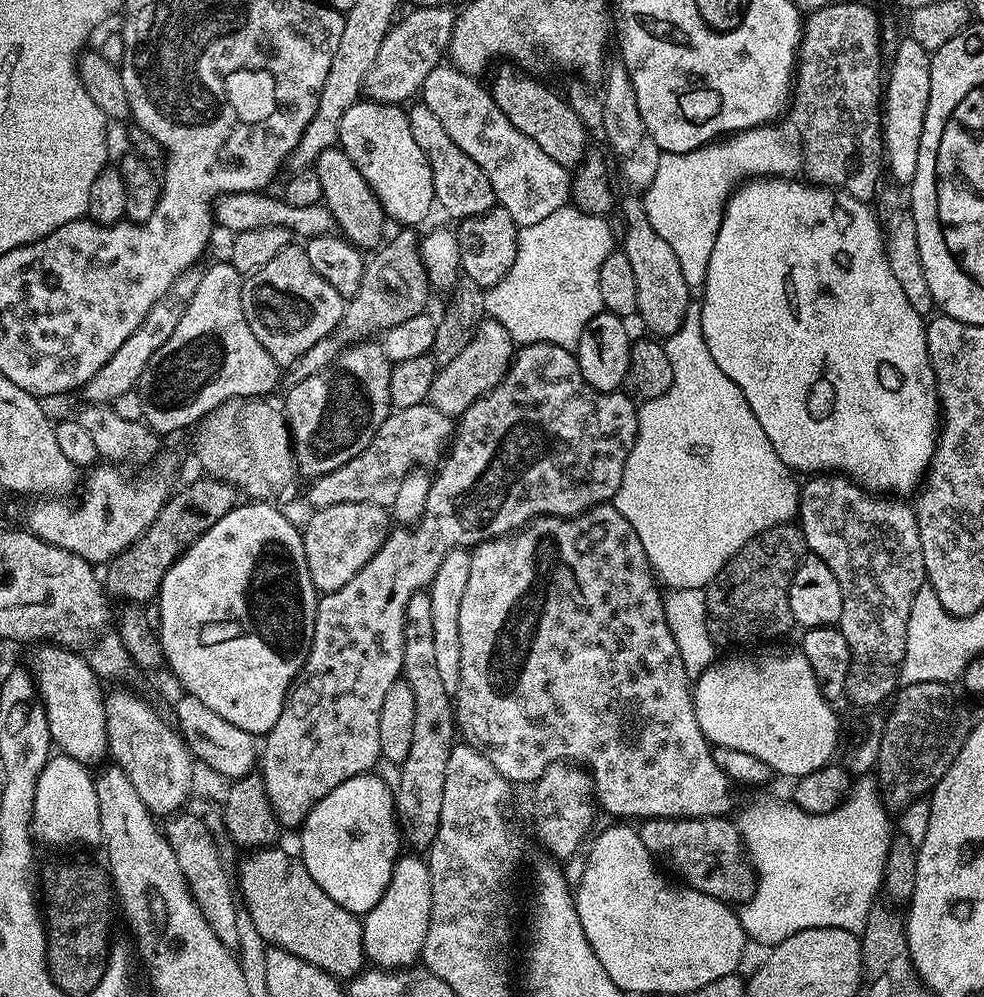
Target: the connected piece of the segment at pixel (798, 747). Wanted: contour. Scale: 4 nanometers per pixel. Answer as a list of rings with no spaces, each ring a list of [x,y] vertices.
[[[764,652],[761,656],[728,656],[717,659],[703,674],[695,677],[692,705],[702,734],[713,746],[730,746],[762,758],[773,773],[791,778],[814,774],[822,766],[833,763],[836,747],[840,744],[840,720],[836,717],[833,701],[822,694],[806,662],[806,654],[793,652]]]

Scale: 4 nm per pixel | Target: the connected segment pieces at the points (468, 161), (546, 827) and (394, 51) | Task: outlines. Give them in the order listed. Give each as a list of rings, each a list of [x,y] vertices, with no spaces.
[[[422,102],[412,105],[413,108],[407,109],[410,131],[414,133],[414,139],[418,141],[422,154],[426,154],[426,162],[430,166],[430,174],[434,182],[436,204],[444,207],[456,222],[489,212],[491,208],[497,207],[494,186],[490,186],[490,178],[482,174],[482,166],[478,166],[478,162],[474,162],[474,158],[464,153],[454,143],[454,138],[446,134],[442,121],[435,116],[434,110],[430,110],[430,106]]]
[[[559,760],[546,766],[532,790],[532,824],[536,827],[536,836],[550,855],[557,856],[552,858],[565,862],[585,847],[588,831],[596,820],[598,805],[592,790],[592,778],[579,763]]]
[[[449,5],[442,7],[415,7],[410,14],[393,23],[382,47],[378,50],[378,58],[370,66],[370,72],[364,79],[363,95],[369,100],[377,100],[380,104],[402,104],[404,100],[416,95],[423,89],[426,77],[434,70],[447,53],[449,40],[453,34],[455,11]]]

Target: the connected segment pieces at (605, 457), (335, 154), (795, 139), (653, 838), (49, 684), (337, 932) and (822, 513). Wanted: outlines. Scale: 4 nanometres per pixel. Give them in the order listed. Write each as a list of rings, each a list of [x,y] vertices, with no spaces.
[[[538,342],[537,344],[526,344],[523,345],[515,353],[513,362],[508,368],[507,374],[502,378],[502,382],[498,382],[498,386],[494,390],[490,390],[484,397],[480,400],[476,400],[468,407],[467,410],[458,418],[458,423],[454,428],[454,435],[450,441],[450,447],[447,449],[446,455],[439,461],[438,467],[435,469],[432,476],[432,485],[430,486],[430,494],[426,494],[426,510],[422,510],[422,518],[417,520],[414,527],[408,526],[396,526],[389,531],[388,537],[382,542],[382,546],[378,550],[378,554],[374,554],[374,558],[370,558],[370,562],[366,562],[366,566],[362,566],[362,570],[358,570],[358,574],[354,574],[354,578],[350,578],[350,582],[346,582],[346,586],[342,586],[342,590],[334,590],[333,592],[323,593],[317,599],[316,602],[316,617],[314,618],[314,638],[310,642],[310,654],[306,658],[306,662],[302,666],[302,670],[296,676],[296,682],[288,690],[288,696],[284,700],[284,705],[282,706],[282,714],[278,714],[278,722],[274,722],[272,729],[267,732],[262,740],[262,751],[258,756],[258,772],[259,775],[264,778],[264,785],[266,786],[266,794],[270,798],[270,804],[274,806],[274,812],[276,816],[280,819],[281,825],[285,829],[293,828],[293,830],[299,829],[303,825],[304,820],[310,814],[310,810],[314,810],[314,806],[322,798],[326,798],[326,794],[330,794],[330,790],[334,790],[334,786],[338,786],[342,782],[346,782],[350,778],[355,776],[363,776],[365,774],[371,773],[372,768],[376,764],[376,760],[381,759],[380,747],[378,746],[378,713],[382,711],[382,702],[384,701],[386,690],[390,690],[390,686],[394,686],[394,682],[401,679],[404,667],[402,666],[402,646],[404,645],[404,623],[406,622],[406,606],[410,602],[410,598],[416,592],[423,592],[425,589],[431,585],[434,574],[438,574],[438,566],[442,566],[442,558],[446,558],[446,554],[450,554],[450,550],[455,548],[462,548],[465,550],[471,550],[476,547],[476,545],[486,542],[487,540],[497,540],[499,536],[507,536],[511,533],[520,531],[521,528],[526,524],[532,523],[533,520],[538,516],[580,516],[584,512],[589,512],[594,506],[599,504],[606,504],[616,499],[616,491],[618,486],[622,486],[622,470],[626,470],[626,458],[630,458],[630,450],[634,446],[636,441],[636,435],[638,434],[638,404],[635,399],[626,397],[624,393],[619,390],[614,392],[603,392],[598,390],[594,386],[590,386],[590,382],[586,382],[586,378],[582,378],[582,370],[578,366],[576,361],[576,354],[573,349],[563,348],[562,346],[554,346],[550,342]]]
[[[337,146],[330,150],[322,150],[322,154],[318,154],[315,170],[322,184],[322,203],[330,210],[335,227],[344,239],[361,250],[375,250],[381,247],[385,239],[386,217],[374,190],[370,190],[366,178],[358,174],[358,166],[354,166],[354,162],[350,162],[350,158],[346,158],[343,150]]]
[[[795,127],[747,128],[741,132],[733,132],[710,144],[703,144],[689,152],[666,152],[658,162],[658,171],[654,174],[654,182],[643,193],[642,199],[646,216],[650,218],[650,226],[658,230],[658,234],[674,250],[678,258],[678,266],[682,266],[682,278],[686,278],[689,289],[703,289],[706,274],[710,270],[710,254],[714,250],[714,242],[718,238],[720,223],[724,217],[724,208],[728,198],[749,178],[796,178],[801,175],[804,166],[804,143]]]
[[[653,816],[641,824],[644,825],[639,825],[638,831],[642,838],[642,846],[646,846],[657,865],[677,872],[681,876],[679,879],[687,887],[725,902],[737,900],[737,905],[740,906],[747,904],[756,893],[758,877],[744,851],[740,832],[731,819],[707,816],[675,820],[669,816]]]
[[[49,642],[41,643],[37,648],[40,649],[32,656],[30,671],[40,690],[40,700],[46,710],[46,722],[50,726],[55,747],[80,764],[99,765],[108,752],[104,709],[106,692],[105,689],[100,689],[100,677],[94,674],[94,670],[90,670],[88,663],[77,652],[72,652],[69,648]]]
[[[273,846],[264,849],[255,849],[247,853],[238,866],[238,880],[236,886],[242,899],[243,907],[250,910],[254,926],[258,929],[264,942],[271,947],[285,949],[288,953],[318,966],[339,980],[349,980],[363,971],[366,964],[364,947],[362,946],[361,919],[332,898],[310,876],[306,866],[299,857],[293,853],[288,854]]]
[[[816,474],[811,478],[803,481],[800,490],[800,511],[798,513],[798,523],[804,532],[804,542],[807,551],[811,555],[822,558],[822,562],[826,562],[826,566],[830,566],[830,571],[834,574],[834,578],[838,578],[838,586],[842,590],[842,614],[840,615],[839,629],[842,634],[846,634],[846,642],[850,642],[850,654],[852,655],[852,665],[850,666],[850,674],[846,674],[846,690],[844,696],[852,699],[860,708],[875,709],[875,704],[880,704],[884,699],[887,701],[889,697],[897,691],[900,684],[900,663],[903,655],[906,654],[906,630],[907,622],[910,621],[910,610],[914,604],[915,595],[918,594],[920,587],[926,584],[924,575],[924,563],[922,562],[922,542],[918,538],[918,522],[916,521],[916,513],[911,503],[905,502],[903,499],[897,498],[892,494],[877,494],[863,488],[857,484],[855,480],[849,480],[847,476],[839,474]]]

